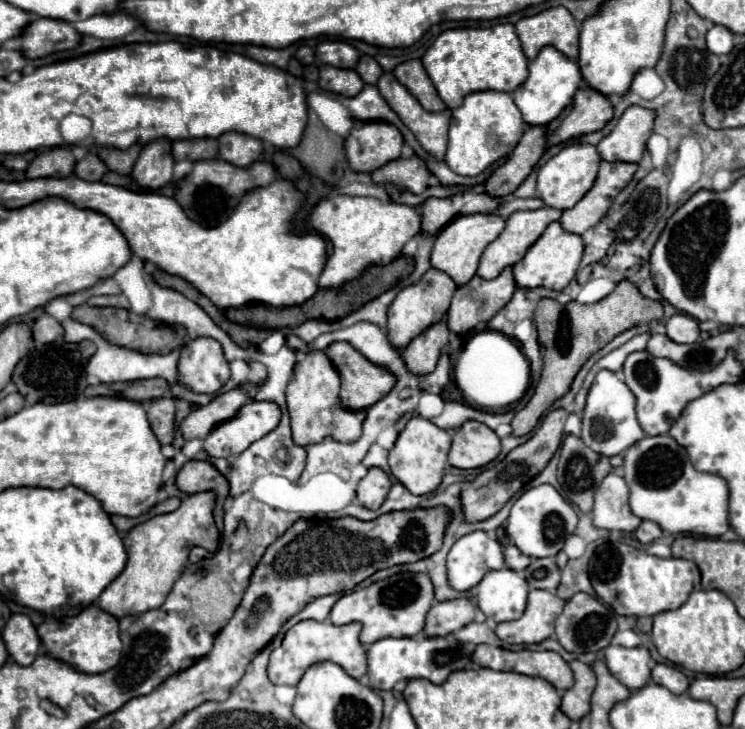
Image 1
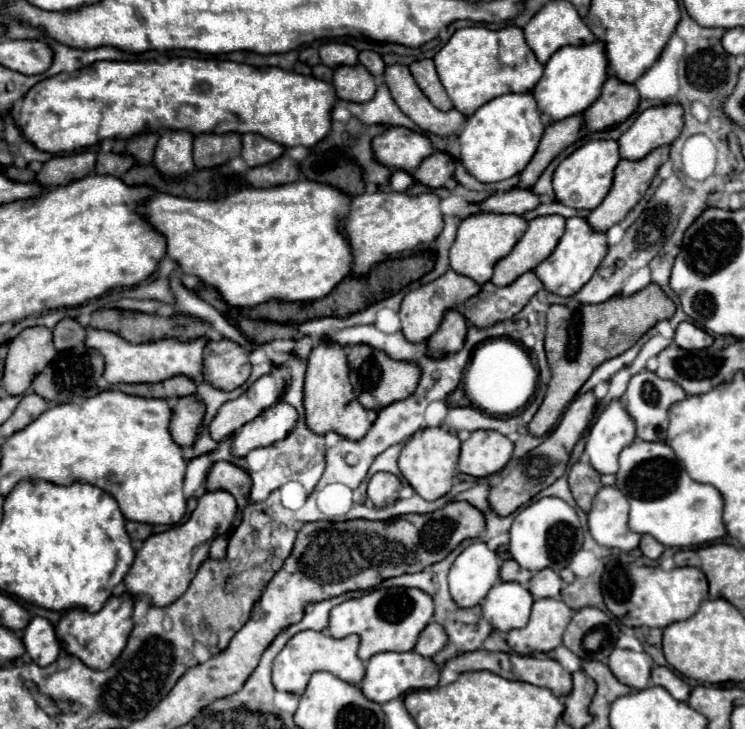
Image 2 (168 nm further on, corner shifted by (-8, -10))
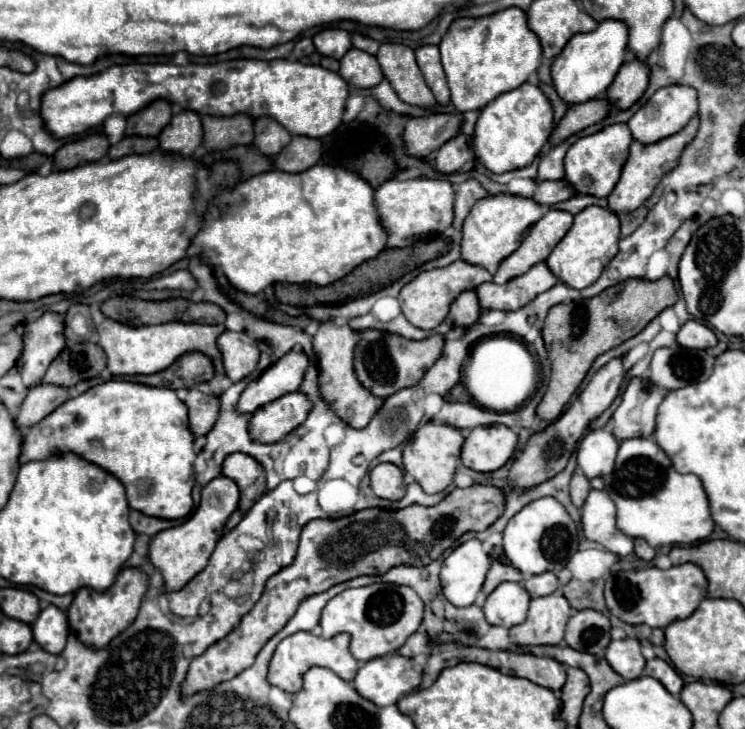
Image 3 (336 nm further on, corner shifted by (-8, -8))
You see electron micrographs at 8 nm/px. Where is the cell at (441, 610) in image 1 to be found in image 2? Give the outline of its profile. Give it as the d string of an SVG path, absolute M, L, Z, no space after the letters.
M430 622L422 632L420 632L420 638L414 646L414 650L426 658L432 658L434 654L438 654L440 650L444 650L448 644L448 634L446 630L436 624L436 622Z

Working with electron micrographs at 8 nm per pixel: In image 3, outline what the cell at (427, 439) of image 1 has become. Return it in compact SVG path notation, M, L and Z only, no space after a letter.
M436 422L422 424L414 438L404 448L404 470L416 478L424 492L436 494L442 492L454 478L456 466L460 464L460 450L464 444L464 436L454 426L444 426Z

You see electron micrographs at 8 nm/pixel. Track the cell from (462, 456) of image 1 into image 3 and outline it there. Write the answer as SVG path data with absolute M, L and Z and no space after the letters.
M504 424L478 426L462 446L462 464L478 472L494 472L510 460L516 442L516 432Z

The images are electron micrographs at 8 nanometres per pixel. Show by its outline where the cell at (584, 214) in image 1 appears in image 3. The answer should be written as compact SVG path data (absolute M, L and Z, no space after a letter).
M696 114L688 122L688 126L684 126L684 130L676 132L672 138L664 138L664 142L654 142L652 146L644 146L642 142L634 140L632 146L630 146L630 156L628 156L628 160L624 164L622 176L620 176L616 188L612 190L612 194L608 196L608 208L614 210L616 214L620 214L620 212L632 212L632 210L640 208L652 196L652 192L658 186L658 182L662 180L662 176L676 168L682 150L694 140L694 136L698 132L698 126L700 126L700 118Z

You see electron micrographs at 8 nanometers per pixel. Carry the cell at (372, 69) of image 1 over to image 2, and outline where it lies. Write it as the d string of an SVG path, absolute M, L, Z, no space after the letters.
M364 50L364 52L360 52L360 58L358 60L360 60L360 64L364 64L364 68L368 68L368 72L372 72L374 78L380 78L384 74L386 64L382 62L382 58L376 52Z

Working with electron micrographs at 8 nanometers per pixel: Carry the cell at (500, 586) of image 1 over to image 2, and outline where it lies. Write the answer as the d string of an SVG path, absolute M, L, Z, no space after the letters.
M496 582L486 594L482 616L500 632L524 628L532 610L534 598L526 586L518 582Z

